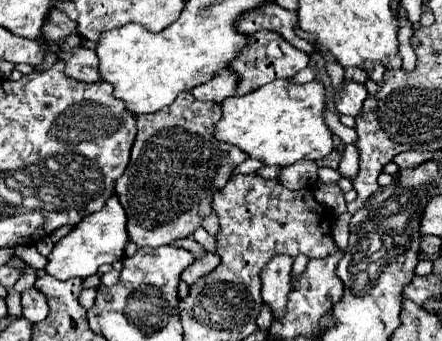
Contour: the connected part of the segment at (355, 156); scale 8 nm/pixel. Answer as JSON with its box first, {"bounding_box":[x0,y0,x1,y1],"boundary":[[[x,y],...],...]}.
{"bounding_box":[339,144,359,178],"boundary":[[[345,144],[339,172],[344,177],[354,178],[359,171],[359,152],[353,144]]]}

